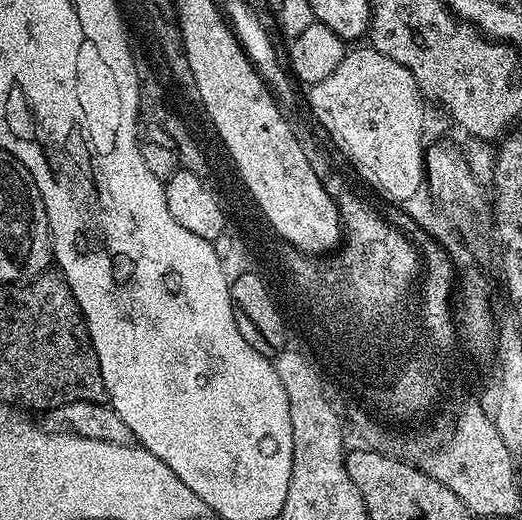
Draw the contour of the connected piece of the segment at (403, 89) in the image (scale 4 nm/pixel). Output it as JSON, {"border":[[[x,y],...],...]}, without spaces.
{"border":[[[363,45],[363,47],[356,48],[355,51],[354,48],[347,50],[345,57],[340,61],[340,65],[336,65],[336,69],[332,69],[332,74],[324,77],[324,81],[309,84],[308,91],[310,91],[310,111],[314,114],[313,122],[327,130],[332,141],[337,145],[339,153],[353,165],[356,173],[369,190],[381,195],[390,204],[397,205],[406,205],[406,202],[418,190],[423,190],[426,177],[426,153],[424,142],[422,143],[422,130],[426,127],[426,106],[428,106],[428,103],[422,90],[416,85],[416,77],[412,77],[412,73],[408,69],[404,69],[404,65],[392,61],[392,57],[384,57],[384,53],[380,53],[375,47]]]}

